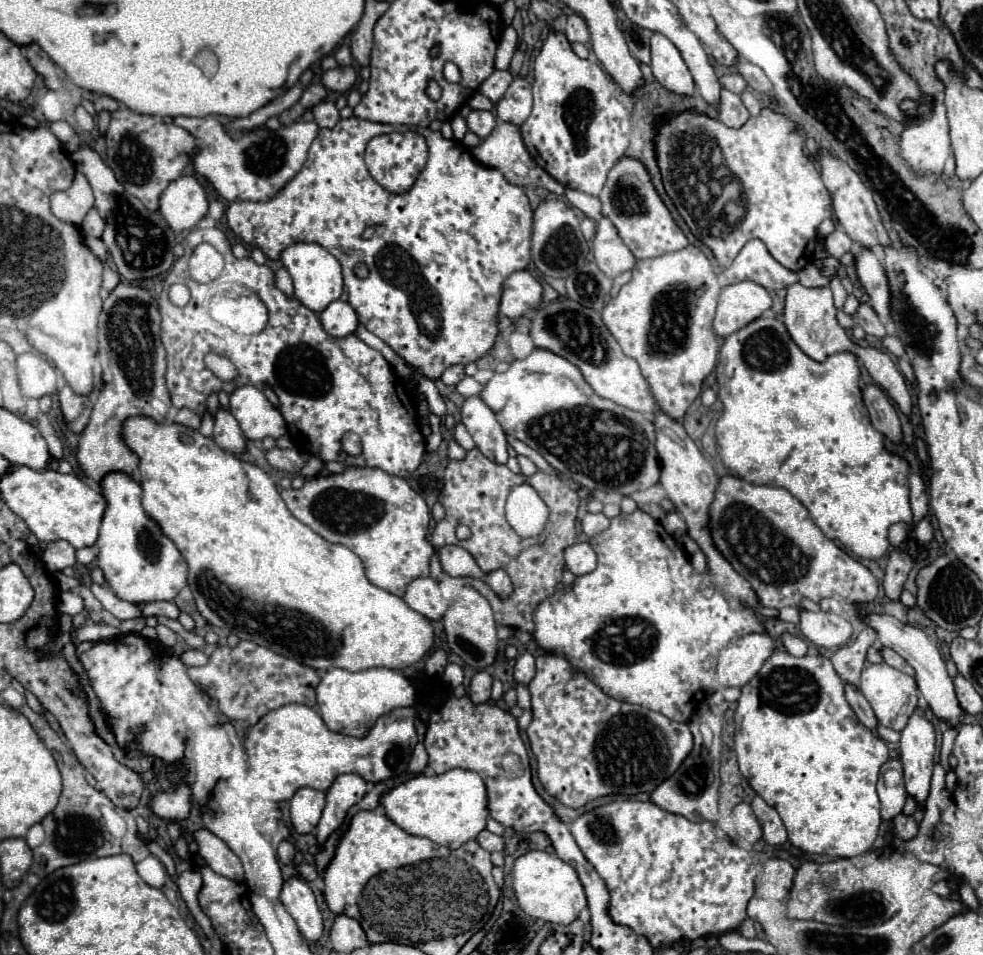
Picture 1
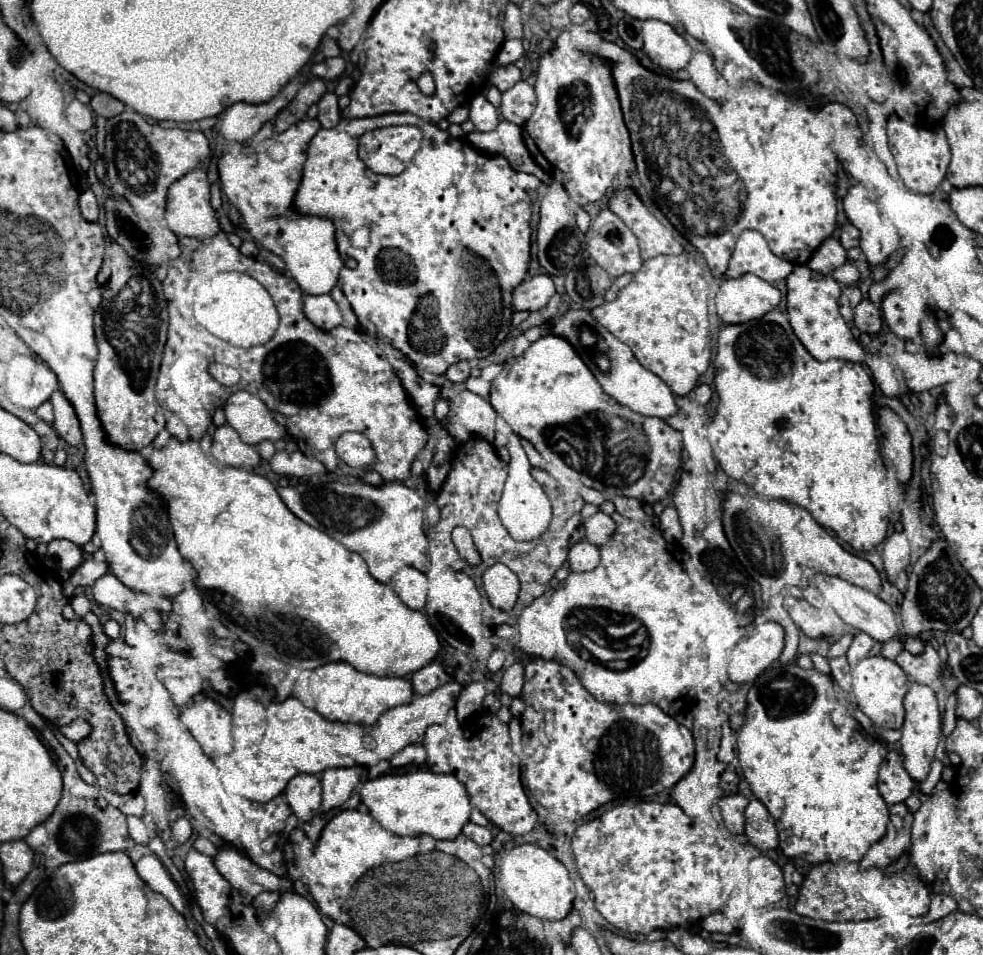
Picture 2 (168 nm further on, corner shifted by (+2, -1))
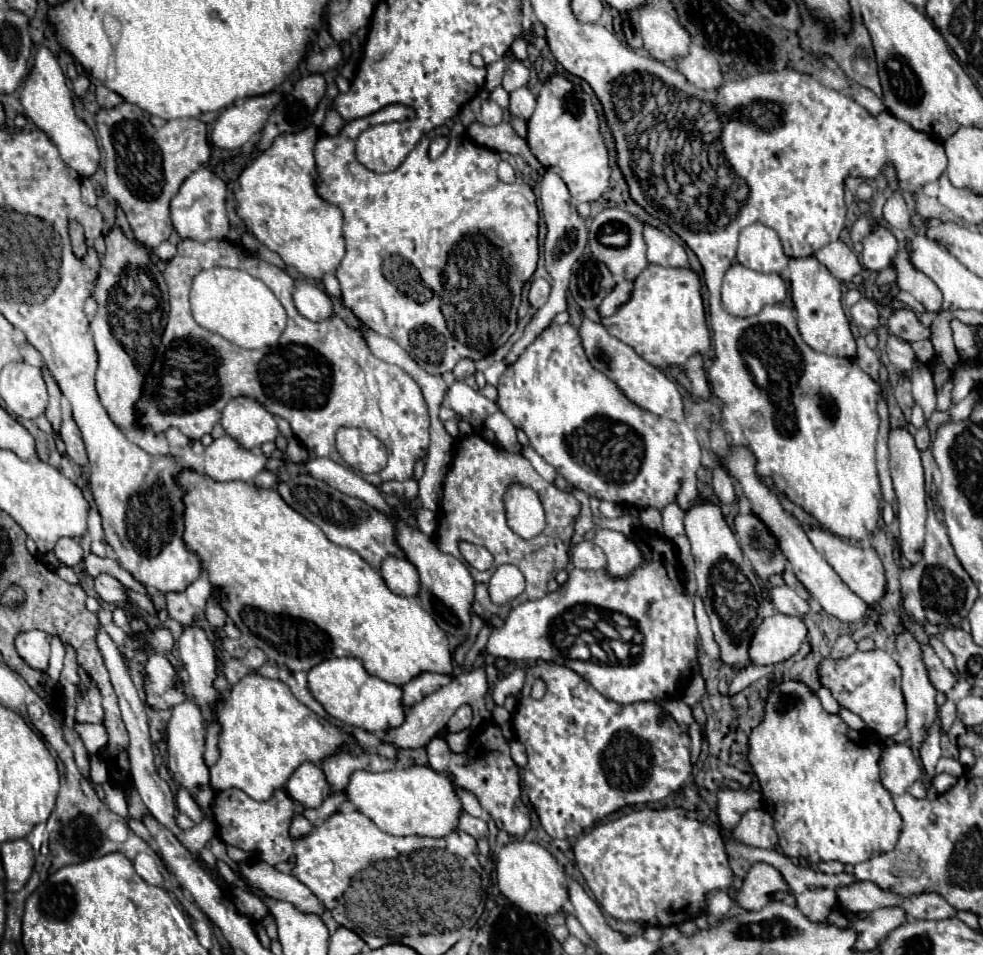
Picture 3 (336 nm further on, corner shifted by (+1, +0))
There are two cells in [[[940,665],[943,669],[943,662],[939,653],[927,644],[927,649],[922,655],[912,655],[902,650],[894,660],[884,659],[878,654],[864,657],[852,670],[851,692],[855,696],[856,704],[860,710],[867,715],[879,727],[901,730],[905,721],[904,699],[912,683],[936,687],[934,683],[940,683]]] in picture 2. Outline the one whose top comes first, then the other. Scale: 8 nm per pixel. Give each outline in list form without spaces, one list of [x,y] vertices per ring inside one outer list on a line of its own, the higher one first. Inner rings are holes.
[[[927,644],[927,649],[920,656],[902,650],[893,661],[906,673],[911,683],[936,687],[934,683],[937,681],[938,685],[941,681],[941,674],[938,676],[938,671],[940,665],[943,669],[943,662],[939,653],[930,644]]]
[[[872,654],[864,657],[852,670],[851,692],[856,704],[879,727],[901,730],[905,721],[904,699],[909,691],[909,677],[893,660]]]

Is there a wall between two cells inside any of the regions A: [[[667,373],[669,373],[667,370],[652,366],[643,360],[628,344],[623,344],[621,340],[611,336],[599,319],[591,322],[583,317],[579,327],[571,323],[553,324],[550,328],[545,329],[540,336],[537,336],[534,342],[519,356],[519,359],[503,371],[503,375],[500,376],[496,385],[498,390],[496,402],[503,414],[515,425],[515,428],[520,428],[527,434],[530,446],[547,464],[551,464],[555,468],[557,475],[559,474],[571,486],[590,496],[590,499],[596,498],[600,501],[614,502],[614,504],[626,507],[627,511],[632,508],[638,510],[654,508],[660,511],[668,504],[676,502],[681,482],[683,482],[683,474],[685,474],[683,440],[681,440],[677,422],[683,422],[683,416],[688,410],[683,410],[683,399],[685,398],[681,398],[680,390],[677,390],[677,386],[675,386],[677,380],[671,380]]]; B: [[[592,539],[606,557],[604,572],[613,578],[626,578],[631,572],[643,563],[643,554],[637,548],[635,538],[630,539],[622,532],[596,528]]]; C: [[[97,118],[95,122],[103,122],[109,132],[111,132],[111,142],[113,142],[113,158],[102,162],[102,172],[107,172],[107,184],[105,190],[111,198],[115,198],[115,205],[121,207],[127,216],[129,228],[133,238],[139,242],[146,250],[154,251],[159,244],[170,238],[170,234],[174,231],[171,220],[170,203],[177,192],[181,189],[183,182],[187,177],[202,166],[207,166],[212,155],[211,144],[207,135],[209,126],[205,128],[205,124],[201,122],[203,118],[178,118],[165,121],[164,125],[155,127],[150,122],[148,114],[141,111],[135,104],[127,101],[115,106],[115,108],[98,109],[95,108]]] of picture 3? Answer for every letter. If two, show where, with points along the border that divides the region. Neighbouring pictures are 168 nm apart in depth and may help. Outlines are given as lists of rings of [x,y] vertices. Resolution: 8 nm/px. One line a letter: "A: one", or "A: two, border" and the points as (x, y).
A: two, border (578, 327), (584, 353), (596, 369), (602, 371), (640, 407), (676, 422)
B: one
C: one

